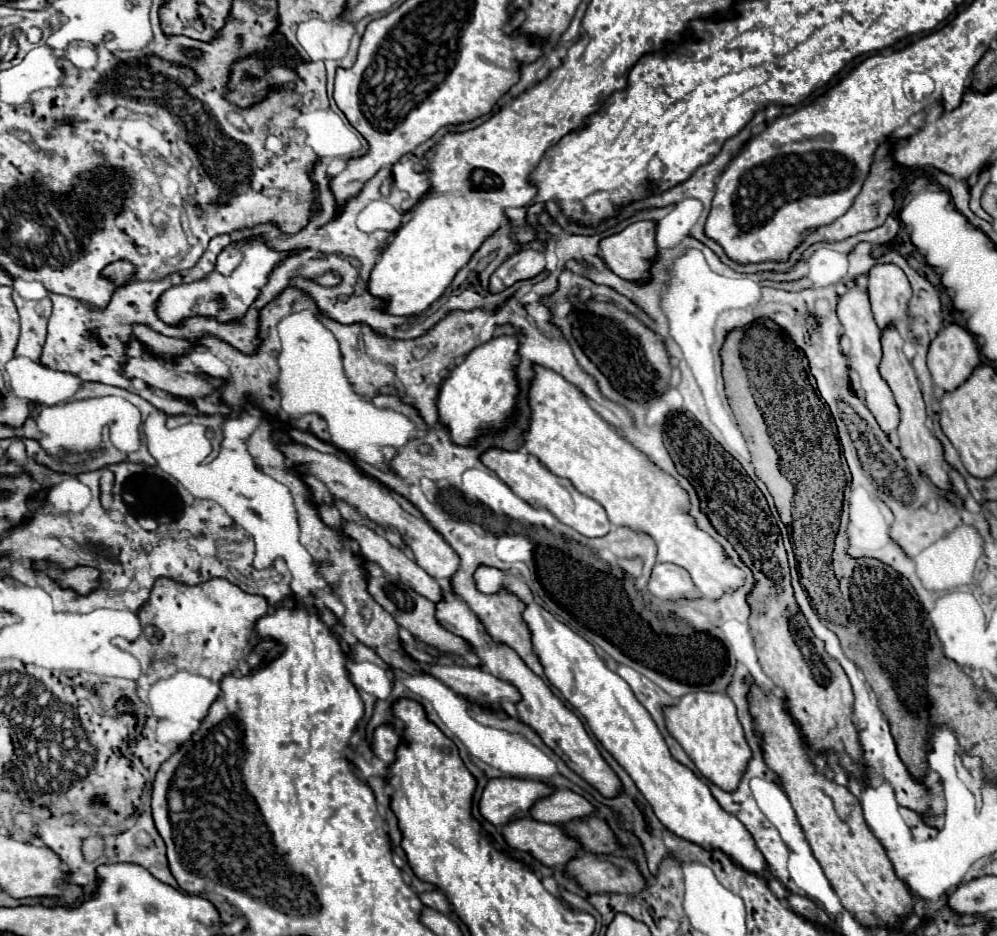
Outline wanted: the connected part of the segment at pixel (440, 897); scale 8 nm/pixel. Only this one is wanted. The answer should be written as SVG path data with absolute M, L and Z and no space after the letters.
M439 890L423 892L423 894L419 894L419 898L421 898L421 902L423 902L425 906L429 906L429 908L433 908L433 910L441 912L441 914L449 914L449 910L451 910L451 906L449 906L449 902L447 902L445 894L443 894L443 892L439 892Z

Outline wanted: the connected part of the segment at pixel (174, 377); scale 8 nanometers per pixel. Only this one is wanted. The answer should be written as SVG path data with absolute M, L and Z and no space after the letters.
M129 358L127 364L121 368L127 378L141 378L145 384L159 388L175 398L205 398L215 394L217 388L211 384L209 378L201 378L197 374L167 370L157 358L143 360L143 358Z

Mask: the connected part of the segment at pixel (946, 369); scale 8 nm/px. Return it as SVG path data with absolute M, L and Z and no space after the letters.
M957 324L943 326L929 346L927 366L935 386L941 392L953 392L981 366L979 348L965 328Z

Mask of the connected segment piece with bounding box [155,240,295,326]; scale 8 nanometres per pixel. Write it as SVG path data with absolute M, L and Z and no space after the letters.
M243 240L237 244L229 244L217 256L215 270L209 276L205 276L203 280L195 280L191 284L181 284L165 290L155 304L155 312L165 324L171 326L177 326L193 316L207 316L219 322L241 320L247 314L249 306L261 294L261 286L269 282L271 270L293 254L295 252L273 250L263 240Z

